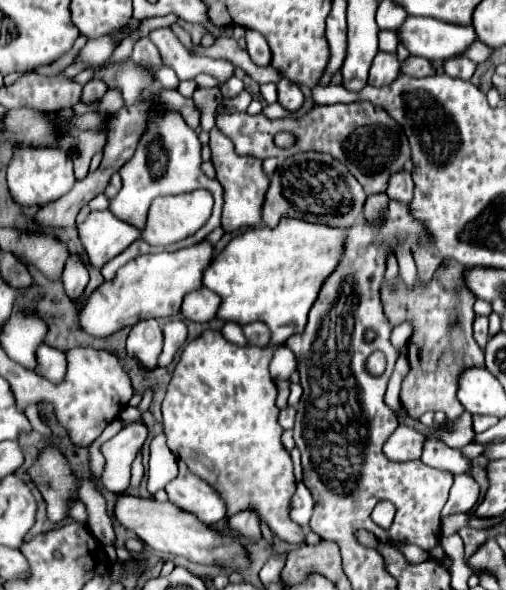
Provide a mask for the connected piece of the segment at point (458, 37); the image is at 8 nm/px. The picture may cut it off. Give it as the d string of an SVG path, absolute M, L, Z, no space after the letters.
M410 16L396 32L410 54L426 60L448 60L464 54L476 40L474 26L460 26L436 18Z

